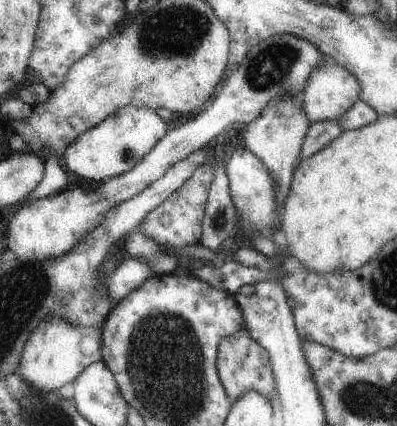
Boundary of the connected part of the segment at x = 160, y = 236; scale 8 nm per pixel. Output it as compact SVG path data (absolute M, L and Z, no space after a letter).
M210 162L200 165L182 186L173 192L164 202L153 208L136 226L155 240L163 249L172 253L179 252L182 247L198 243L202 234L202 223L205 215L207 194L215 177L215 170Z

